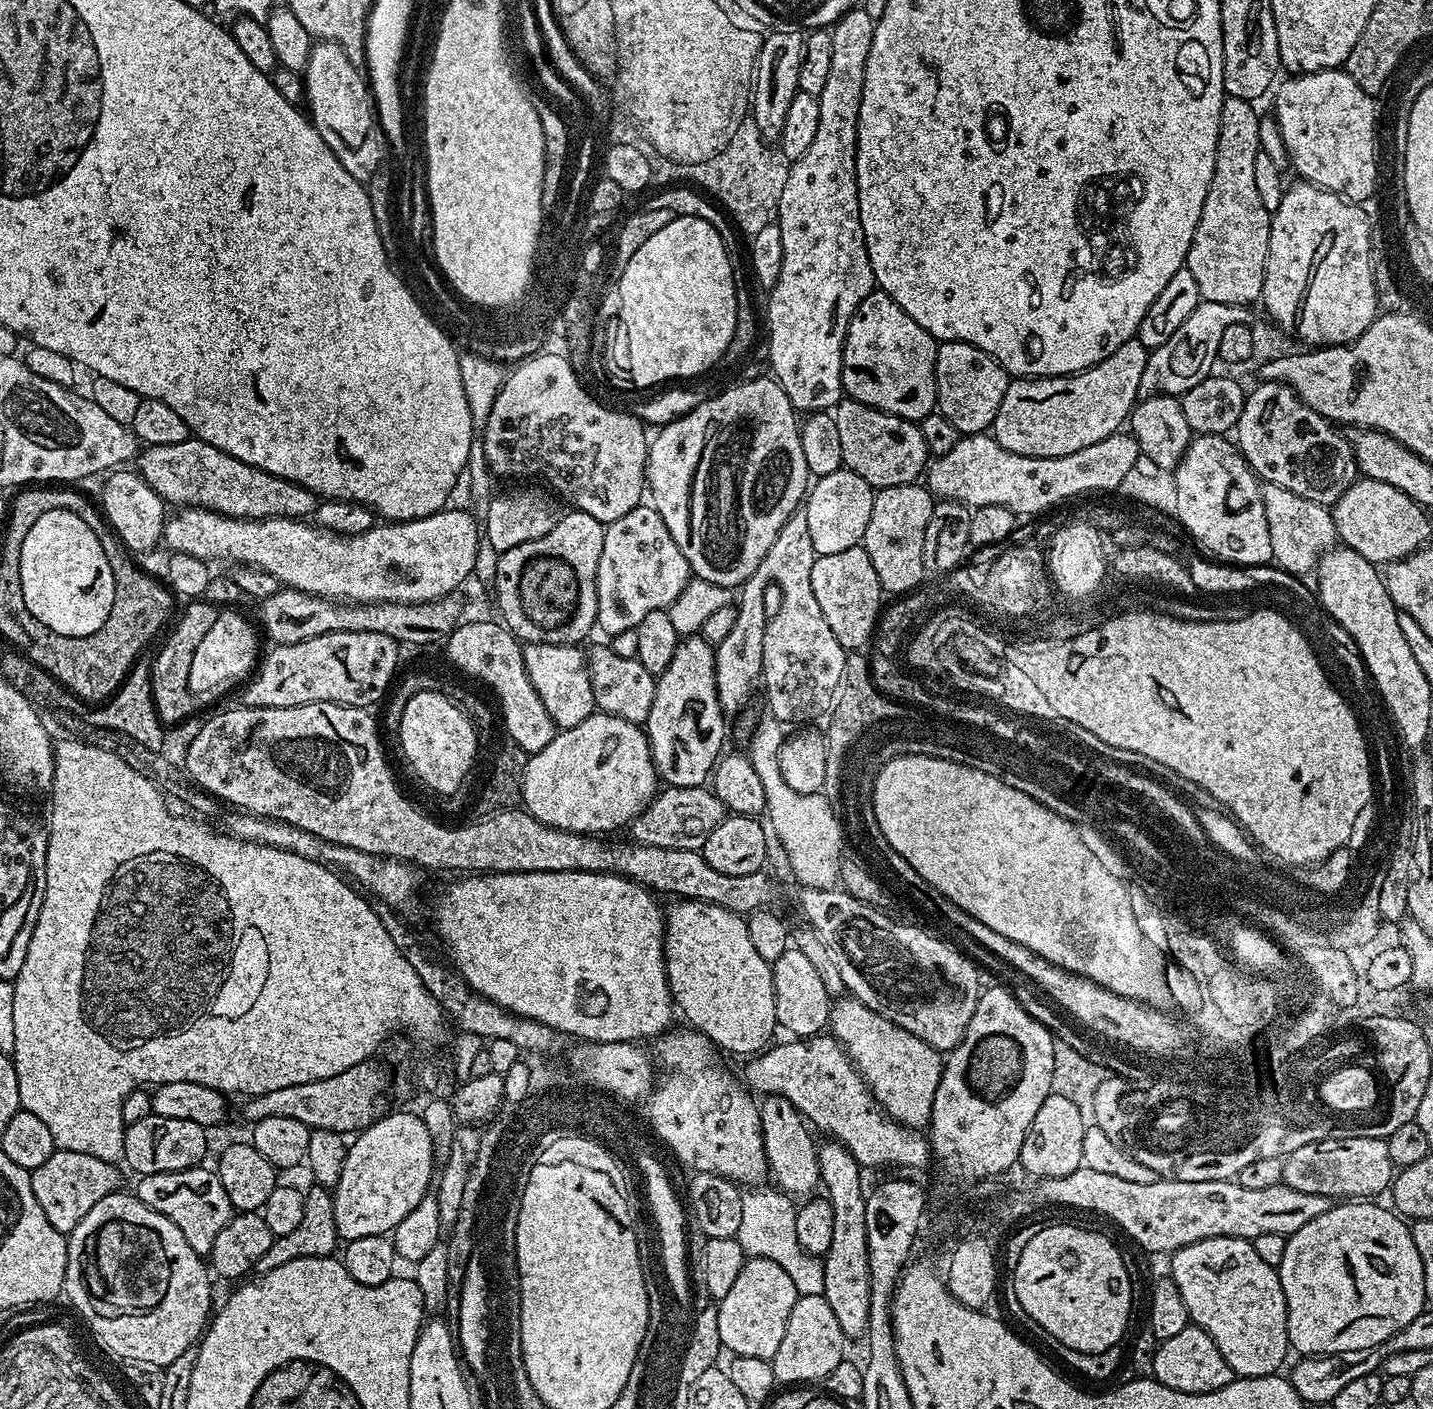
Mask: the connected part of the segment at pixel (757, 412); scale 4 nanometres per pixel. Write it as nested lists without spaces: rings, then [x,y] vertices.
[[[767,375],[760,376],[757,380],[748,380],[745,384],[736,384],[733,388],[728,388],[725,392],[720,392],[717,396],[701,399],[695,410],[687,412],[679,420],[672,420],[659,429],[657,436],[651,437],[648,445],[648,470],[646,473],[646,488],[650,493],[650,504],[656,508],[658,514],[662,516],[662,521],[666,524],[670,535],[677,543],[682,555],[686,558],[691,568],[691,575],[697,580],[714,582],[723,588],[733,590],[739,589],[741,585],[754,574],[758,569],[758,564],[762,562],[770,546],[778,538],[782,526],[790,518],[790,514],[796,512],[805,499],[810,487],[810,473],[806,466],[806,457],[802,455],[802,442],[800,441],[800,424],[798,423],[798,413],[792,407],[790,398],[786,398],[786,390],[782,390],[780,383],[775,378]]]

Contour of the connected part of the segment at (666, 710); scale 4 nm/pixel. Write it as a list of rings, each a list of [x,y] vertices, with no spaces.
[[[697,634],[685,637],[677,645],[666,670],[656,679],[654,703],[645,720],[644,729],[648,736],[648,745],[651,747],[657,777],[669,787],[701,787],[709,779],[723,753],[722,746],[725,736],[728,736],[728,724],[726,728],[726,714],[717,695],[714,653],[715,647],[706,643],[702,636]]]

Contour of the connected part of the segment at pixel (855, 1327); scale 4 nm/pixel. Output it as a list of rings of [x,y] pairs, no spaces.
[[[835,1142],[821,1143],[816,1149],[820,1166],[820,1184],[825,1188],[830,1206],[834,1206],[834,1235],[830,1250],[822,1257],[824,1290],[822,1295],[830,1302],[830,1310],[838,1317],[838,1326],[846,1338],[863,1337],[870,1318],[870,1262],[866,1238],[866,1187],[860,1181],[862,1169],[859,1162]]]

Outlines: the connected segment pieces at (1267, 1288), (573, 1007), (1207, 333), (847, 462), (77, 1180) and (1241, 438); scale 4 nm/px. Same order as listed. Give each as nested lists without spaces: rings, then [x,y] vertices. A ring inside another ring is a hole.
[[[1229,1236],[1206,1238],[1202,1242],[1182,1246],[1177,1252],[1171,1253],[1170,1260],[1172,1260],[1170,1278],[1178,1286],[1182,1302],[1186,1302],[1189,1321],[1195,1327],[1206,1330],[1210,1338],[1214,1338],[1214,1346],[1222,1350],[1222,1358],[1226,1358],[1233,1373],[1240,1378],[1279,1373],[1280,1363],[1287,1358],[1288,1352],[1290,1353],[1286,1298],[1279,1271],[1266,1266],[1266,1262],[1258,1258],[1252,1241]]]
[[[493,872],[491,874],[464,874],[453,884],[448,884],[440,892],[440,901],[436,904],[436,932],[444,939],[444,944],[448,947],[448,952],[452,955],[450,964],[452,968],[459,973],[461,979],[469,985],[480,996],[484,996],[492,1003],[505,1009],[507,1012],[512,1012],[516,1016],[524,1016],[526,1019],[536,1020],[539,1023],[545,1024],[550,1028],[555,1028],[557,1032],[561,1032],[565,1037],[577,1036],[583,1042],[591,1042],[594,1044],[605,1044],[606,1042],[626,1042],[627,1040],[633,1042],[648,1042],[653,1038],[659,1038],[673,1027],[672,1012],[674,1016],[674,1001],[672,999],[672,991],[668,989],[668,975],[666,974],[666,966],[664,965],[664,917],[666,915],[665,909],[660,909],[660,904],[656,900],[657,897],[653,895],[649,889],[644,885],[628,880],[624,876],[618,876],[615,872]]]
[[[1201,300],[1200,304],[1162,342],[1162,346],[1151,349],[1146,362],[1146,370],[1142,370],[1142,382],[1140,383],[1140,396],[1175,396],[1177,398],[1190,391],[1198,382],[1213,375],[1215,364],[1218,364],[1218,345],[1226,326],[1235,324],[1248,324],[1251,321],[1253,309],[1243,304],[1223,304],[1222,302],[1210,302]]]
[[[851,398],[841,399],[834,409],[838,439],[842,441],[844,467],[874,490],[914,484],[921,479],[930,457],[919,423],[866,406]]]
[[[74,1150],[55,1151],[42,1166],[31,1169],[34,1198],[42,1206],[42,1214],[50,1221],[54,1230],[70,1234],[106,1198],[121,1187],[120,1172],[116,1164],[102,1162],[102,1158],[93,1158],[91,1154],[78,1154]]]
[[[1266,380],[1257,385],[1245,395],[1242,418],[1238,418],[1234,429],[1240,453],[1264,484],[1282,486],[1282,490],[1302,494],[1310,502],[1335,504],[1358,479],[1356,459],[1347,437],[1341,433],[1339,436],[1329,421],[1310,410],[1289,384]]]

